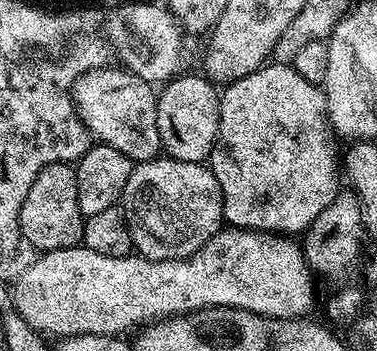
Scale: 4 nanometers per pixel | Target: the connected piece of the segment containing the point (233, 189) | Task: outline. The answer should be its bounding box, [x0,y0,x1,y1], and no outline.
[209,62,341,233]

